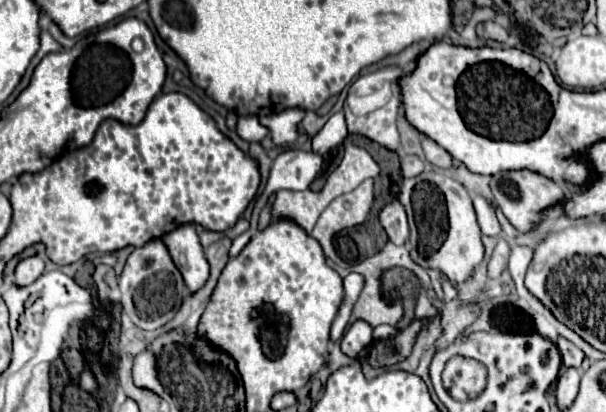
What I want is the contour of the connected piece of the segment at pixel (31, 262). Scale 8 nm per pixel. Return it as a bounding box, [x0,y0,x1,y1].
[16,256,44,286]

